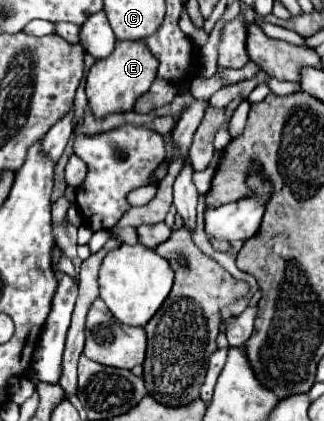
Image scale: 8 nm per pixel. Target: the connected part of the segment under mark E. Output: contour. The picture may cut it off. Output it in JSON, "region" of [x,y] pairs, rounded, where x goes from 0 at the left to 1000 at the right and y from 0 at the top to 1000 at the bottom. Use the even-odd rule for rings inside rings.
{"region":[[[367,95],[355,105],[355,119],[287,152],[269,181],[269,233],[275,257],[299,280],[318,280],[349,266],[398,266],[410,261],[417,238],[460,214],[460,200],[485,185],[485,138],[454,114],[448,95]]]}

